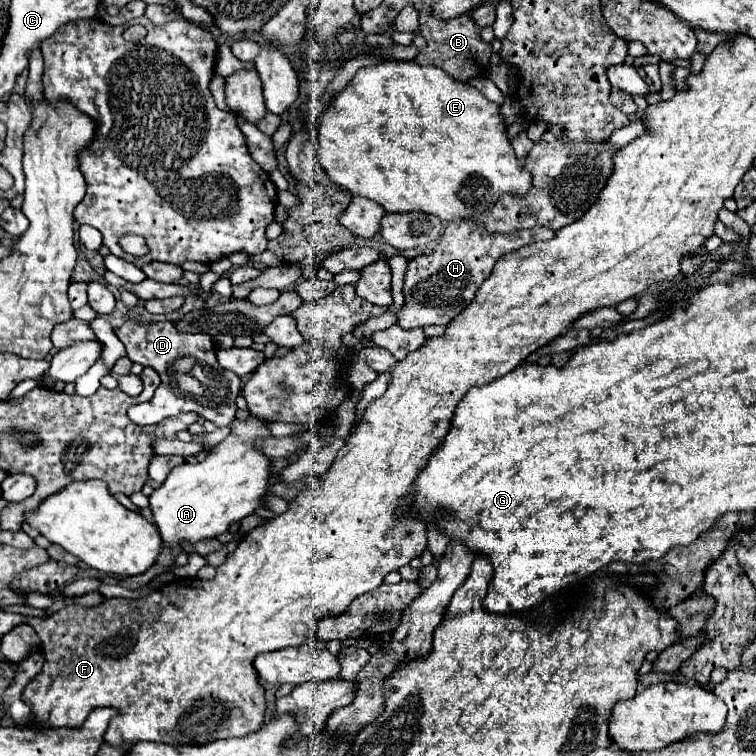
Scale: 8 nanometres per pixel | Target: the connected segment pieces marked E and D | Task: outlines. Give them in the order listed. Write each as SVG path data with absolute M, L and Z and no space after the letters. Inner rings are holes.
M386 61L374 67L364 67L360 69L354 79L348 83L348 87L332 101L332 105L320 115L320 125L318 125L318 159L328 177L352 191L354 195L372 199L384 207L388 213L410 213L410 211L422 211L440 217L442 221L458 221L458 219L468 219L472 215L484 213L484 203L486 211L494 207L494 203L504 195L510 193L512 197L524 197L526 191L532 189L532 175L530 171L518 163L514 149L510 145L508 133L506 133L506 123L500 115L500 107L492 101L488 101L476 87L456 81L450 75L444 75L444 71L438 71L438 67L422 67L414 61Z
M128 319L120 329L116 329L116 335L134 363L154 367L162 379L150 401L130 407L128 415L134 423L154 425L166 417L192 411L202 419L212 421L216 427L230 427L236 415L236 397L240 395L242 379L216 365L216 345L210 335L182 333L172 323L150 323L150 327L138 327L138 321L134 319ZM180 363L184 365L182 371ZM186 393L193 394L196 399Z

